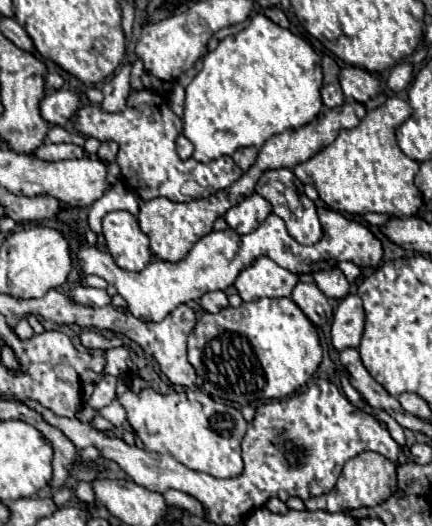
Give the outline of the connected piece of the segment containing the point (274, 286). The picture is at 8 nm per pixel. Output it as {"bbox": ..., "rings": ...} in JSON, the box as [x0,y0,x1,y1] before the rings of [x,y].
{"bbox":[235,257,297,301],"rings":[[[257,257],[237,275],[235,289],[243,301],[257,301],[261,297],[291,297],[297,281],[297,275],[277,267],[269,257]]]}

